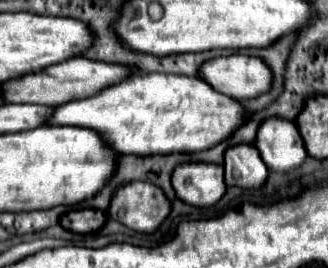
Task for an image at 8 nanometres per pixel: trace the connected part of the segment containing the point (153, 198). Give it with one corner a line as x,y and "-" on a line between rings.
130,182
114,194
108,216
132,230
154,232
168,218
170,210
172,204
162,188
150,182

